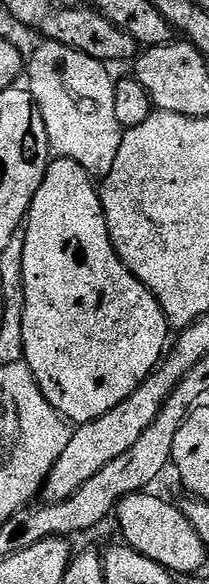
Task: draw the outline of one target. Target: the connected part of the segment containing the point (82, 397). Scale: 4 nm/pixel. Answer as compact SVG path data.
M53 159L49 163L46 174L42 178L42 186L38 186L38 194L34 194L34 202L28 208L24 230L24 249L22 250L22 278L24 279L24 309L22 310L22 346L24 347L23 363L34 374L46 402L54 406L54 410L64 417L65 421L79 426L86 422L94 422L94 418L102 418L118 402L130 398L134 390L138 390L151 372L165 359L166 349L170 344L168 319L157 302L156 295L148 289L118 258L112 245L110 230L106 226L106 214L100 201L100 194L94 178L78 162L73 160Z

